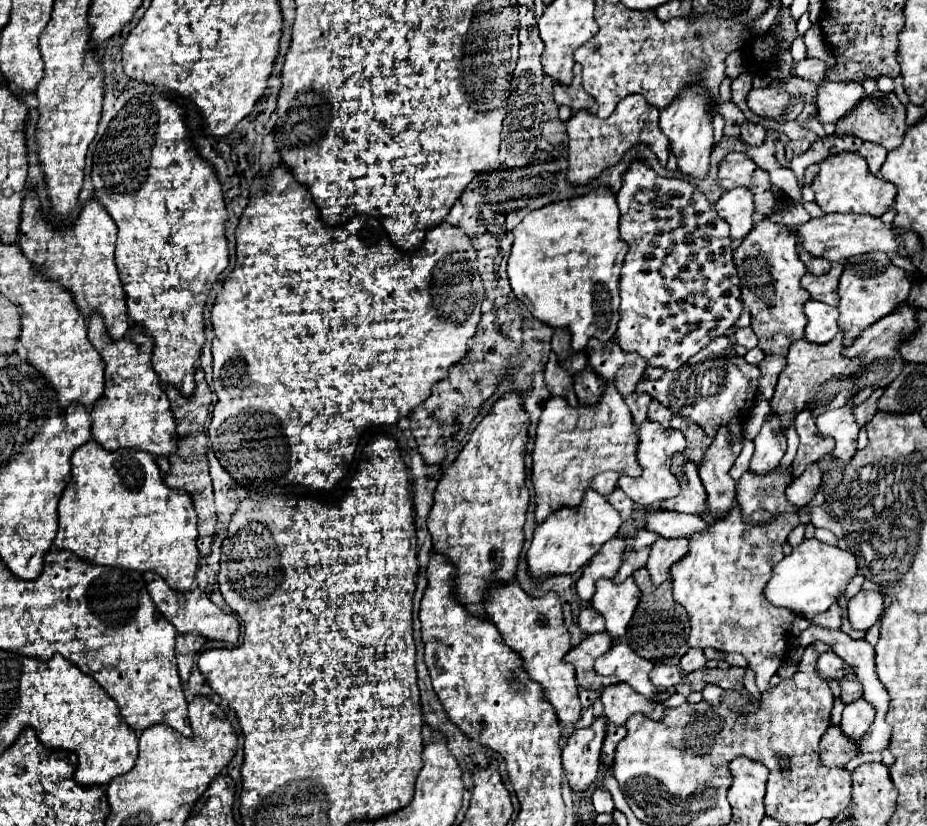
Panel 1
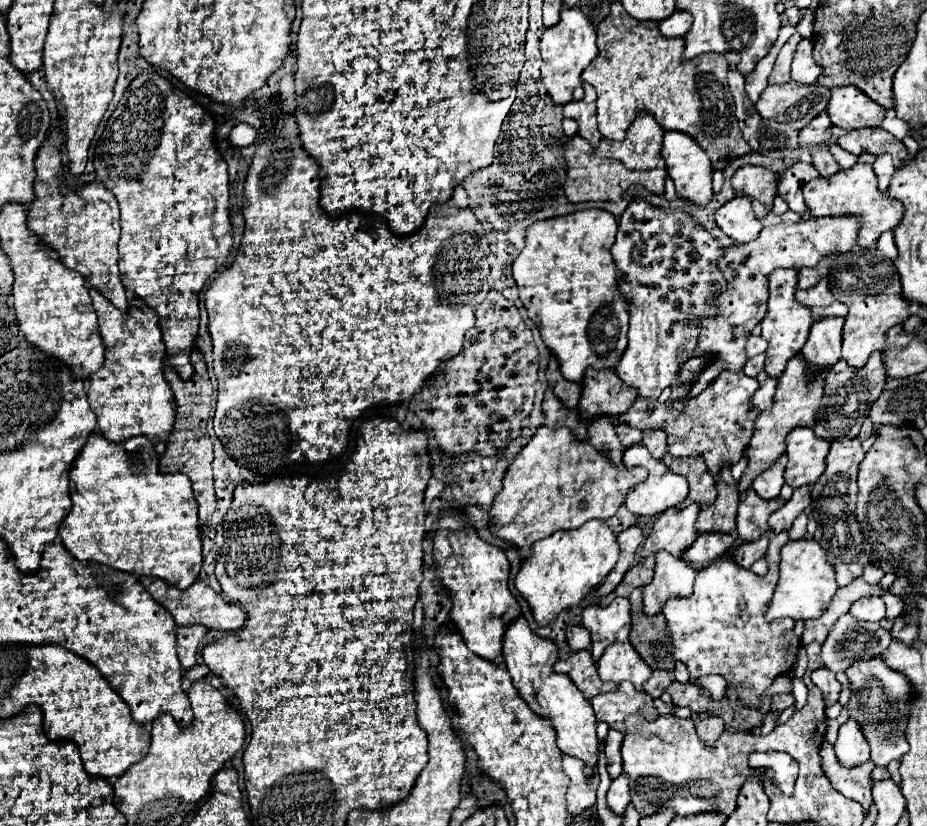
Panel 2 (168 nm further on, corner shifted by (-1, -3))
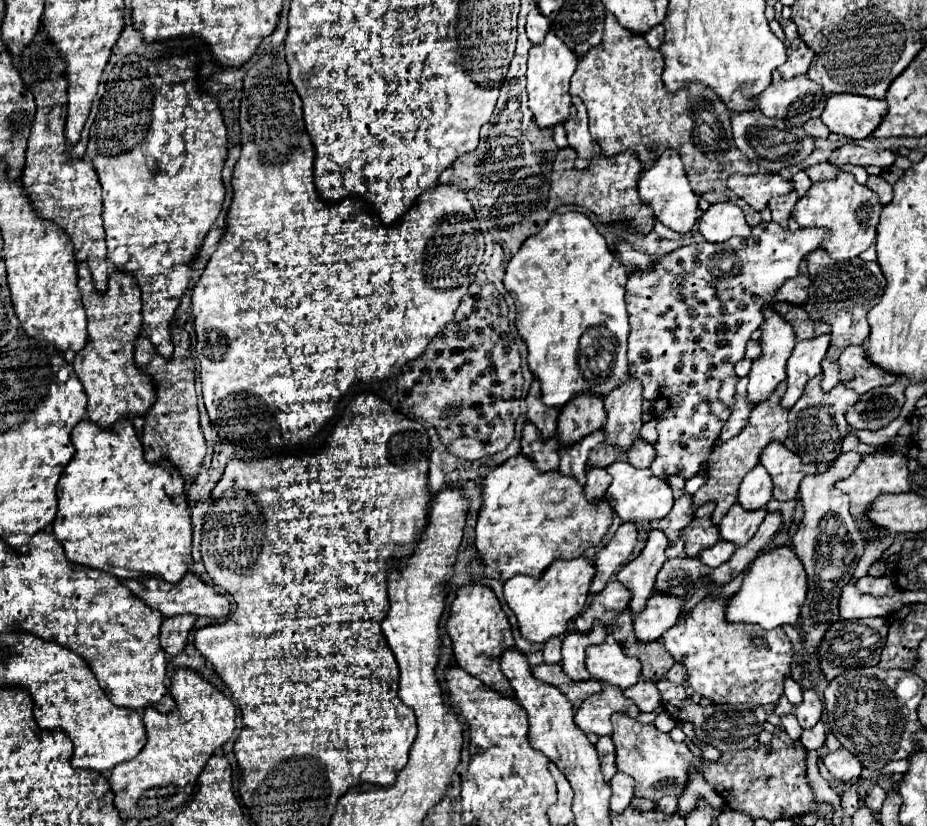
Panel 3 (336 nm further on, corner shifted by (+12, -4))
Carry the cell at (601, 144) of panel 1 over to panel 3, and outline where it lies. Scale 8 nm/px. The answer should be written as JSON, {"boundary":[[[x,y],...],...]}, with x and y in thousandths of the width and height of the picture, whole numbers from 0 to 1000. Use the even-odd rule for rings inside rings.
{"boundary":[[[614,177],[601,184],[590,245],[592,254],[599,254],[607,247],[625,247],[642,257],[644,264],[653,271],[663,266],[679,266],[681,274],[689,281],[704,278],[704,252],[700,252],[700,247],[691,247],[691,240],[687,237],[687,218],[694,208],[694,199],[691,194],[687,194],[687,186],[683,184],[670,184],[666,189],[646,186],[640,191],[640,199],[635,199],[635,203],[631,206],[620,206],[618,196],[620,184]]]}

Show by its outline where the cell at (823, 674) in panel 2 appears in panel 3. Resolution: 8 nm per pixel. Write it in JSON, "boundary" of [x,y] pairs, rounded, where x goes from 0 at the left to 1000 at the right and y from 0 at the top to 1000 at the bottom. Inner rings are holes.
{"boundary":[[[879,833],[866,835],[866,850],[862,855],[855,855],[851,862],[855,862],[864,877],[864,881],[877,881],[888,862],[888,852],[879,838]]]}

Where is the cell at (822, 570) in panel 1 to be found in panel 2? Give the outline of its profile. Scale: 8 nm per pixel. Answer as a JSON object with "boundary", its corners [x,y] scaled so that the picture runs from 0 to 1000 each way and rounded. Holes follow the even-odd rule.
{"boundary":[[[852,653],[844,662],[844,679],[841,679],[841,701],[839,711],[835,715],[835,723],[827,736],[825,748],[835,752],[841,747],[854,747],[854,749],[880,749],[891,740],[895,732],[895,725],[900,723],[904,708],[902,708],[902,694],[900,686],[891,682],[891,672],[887,662],[878,653]]]}

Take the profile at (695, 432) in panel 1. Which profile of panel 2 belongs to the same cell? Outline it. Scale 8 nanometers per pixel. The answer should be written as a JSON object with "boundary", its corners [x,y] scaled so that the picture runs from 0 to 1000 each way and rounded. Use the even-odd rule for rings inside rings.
{"boundary":[[[723,551],[716,553],[716,561],[727,573],[738,575],[744,585],[744,599],[736,611],[731,611],[734,616],[740,616],[740,611],[746,609],[753,609],[759,616],[764,609],[768,609],[768,604],[772,602],[772,585],[770,577],[757,565],[757,561],[749,561],[749,556],[725,556]]]}

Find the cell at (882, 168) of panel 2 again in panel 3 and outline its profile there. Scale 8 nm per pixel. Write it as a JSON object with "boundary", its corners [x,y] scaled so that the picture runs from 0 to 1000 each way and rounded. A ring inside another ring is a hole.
{"boundary":[[[937,213],[935,215],[935,225],[948,237],[950,247],[959,247],[961,240],[963,240],[963,230],[961,230],[961,223],[953,215],[953,213]]]}

